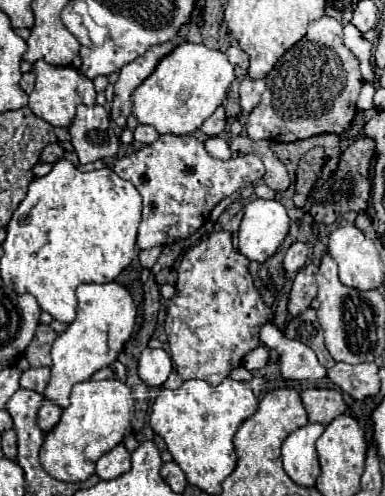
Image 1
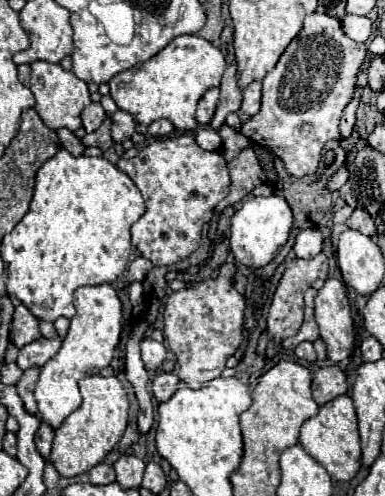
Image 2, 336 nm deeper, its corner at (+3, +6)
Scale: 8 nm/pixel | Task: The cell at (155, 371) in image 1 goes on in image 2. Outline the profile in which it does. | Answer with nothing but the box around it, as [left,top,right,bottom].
[141,337,167,371]

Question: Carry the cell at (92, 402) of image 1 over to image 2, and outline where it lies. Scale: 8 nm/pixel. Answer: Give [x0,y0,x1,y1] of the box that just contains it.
[49,375,129,477]

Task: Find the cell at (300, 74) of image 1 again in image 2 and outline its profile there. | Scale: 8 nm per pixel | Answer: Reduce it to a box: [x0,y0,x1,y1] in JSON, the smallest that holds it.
[241,13,367,177]

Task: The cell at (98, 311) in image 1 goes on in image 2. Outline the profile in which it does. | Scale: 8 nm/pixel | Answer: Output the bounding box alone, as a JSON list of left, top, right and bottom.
[35,283,121,429]

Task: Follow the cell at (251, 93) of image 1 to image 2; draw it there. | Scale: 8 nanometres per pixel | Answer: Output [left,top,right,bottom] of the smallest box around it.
[241,81,261,115]

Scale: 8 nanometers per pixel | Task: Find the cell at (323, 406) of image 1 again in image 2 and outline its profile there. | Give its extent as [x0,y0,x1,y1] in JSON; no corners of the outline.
[313,365,347,407]

